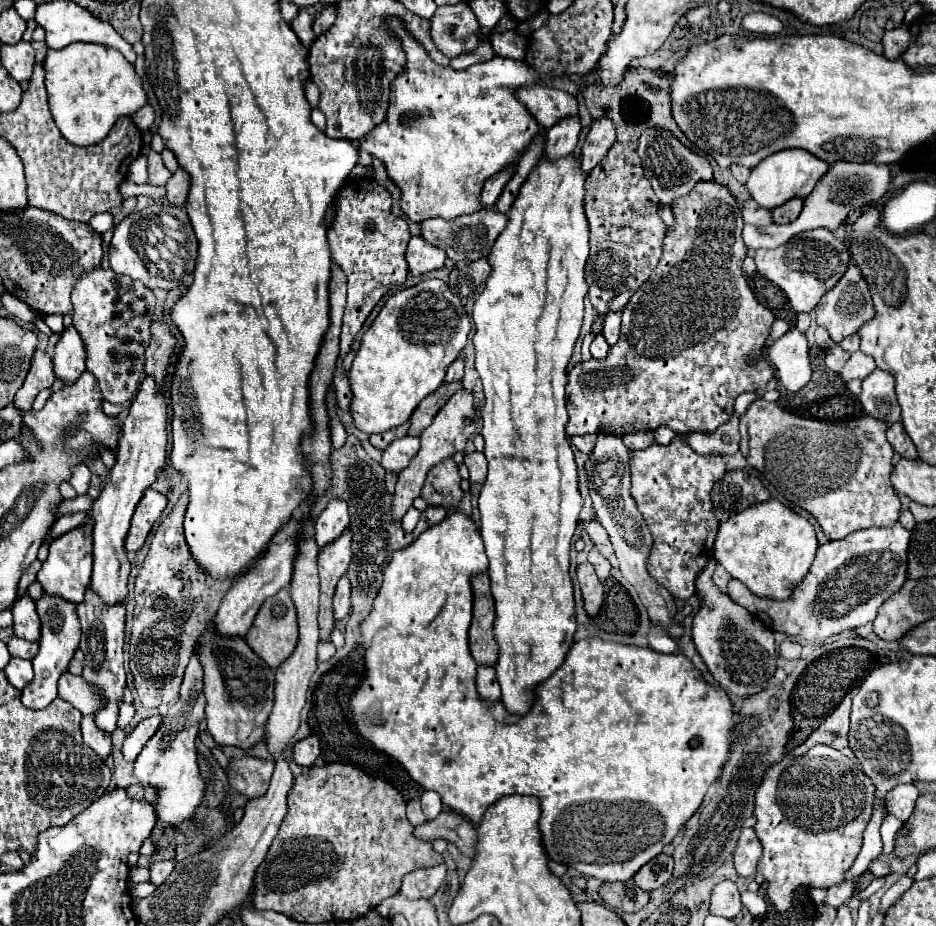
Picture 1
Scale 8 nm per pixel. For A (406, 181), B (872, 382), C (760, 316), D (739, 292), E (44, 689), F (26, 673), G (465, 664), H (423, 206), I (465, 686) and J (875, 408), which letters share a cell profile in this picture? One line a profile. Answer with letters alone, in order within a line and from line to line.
A H
B J
C D
E
F
G I

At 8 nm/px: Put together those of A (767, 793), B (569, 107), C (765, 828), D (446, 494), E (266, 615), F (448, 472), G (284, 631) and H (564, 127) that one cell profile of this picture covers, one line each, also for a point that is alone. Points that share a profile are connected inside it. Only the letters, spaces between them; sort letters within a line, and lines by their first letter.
A C
B
D F
E G
H

